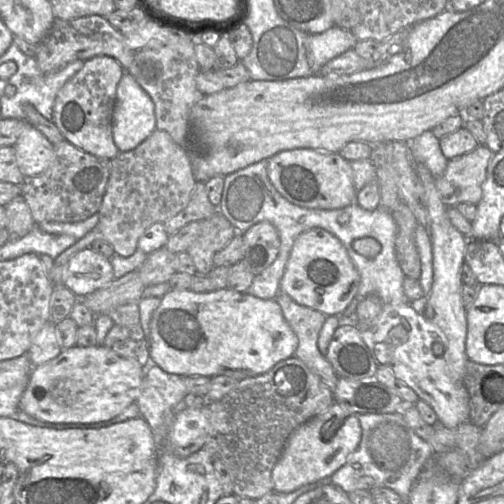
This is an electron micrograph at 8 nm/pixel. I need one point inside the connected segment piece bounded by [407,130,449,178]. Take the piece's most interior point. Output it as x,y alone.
425,148

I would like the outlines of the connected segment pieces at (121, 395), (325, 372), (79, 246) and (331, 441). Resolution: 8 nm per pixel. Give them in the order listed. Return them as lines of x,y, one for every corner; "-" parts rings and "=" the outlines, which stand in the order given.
104,344
63,349
54,359
34,367
19,409
47,423
95,423
108,421
136,402
145,368
124,358
=
279,291
275,300
282,314
298,338
294,356
300,359
331,390
339,376
318,349
318,337
327,318
322,312
296,303
288,294
=
155,130
135,149
120,152
110,161
110,176
101,207
97,213
97,225
75,244
54,259
49,282
53,290
63,285
63,266
80,250
91,247
96,240
112,245
115,254
123,257
133,255
138,241
147,228
164,223
189,204
196,185
188,151
174,142
169,133
=
338,403
299,426
288,438
273,467
271,479
275,493
290,493
306,486
329,481
347,457
358,447
361,438
359,414

